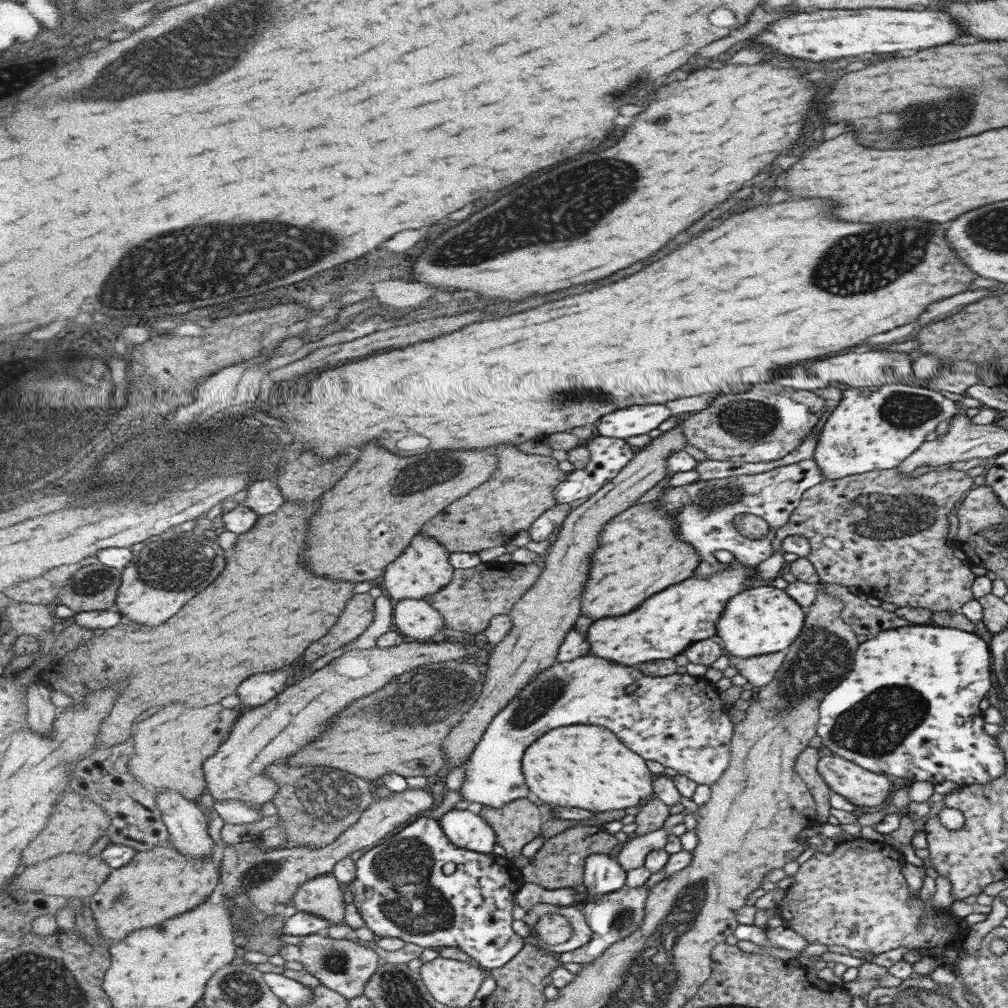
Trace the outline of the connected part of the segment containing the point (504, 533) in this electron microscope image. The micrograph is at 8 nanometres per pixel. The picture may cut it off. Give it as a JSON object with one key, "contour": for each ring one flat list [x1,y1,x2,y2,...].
{"contour":[[507,443,500,444,494,450,499,457,497,472,481,487,442,510,421,530,421,536,435,537,450,553,475,554,505,546,521,530,529,532,547,510,558,505,556,490,569,476,559,468,555,458,551,455,528,455,516,445]]}

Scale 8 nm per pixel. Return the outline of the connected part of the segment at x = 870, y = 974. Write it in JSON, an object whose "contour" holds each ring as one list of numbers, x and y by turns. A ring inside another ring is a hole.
{"contour":[[864,962,857,968,856,978,842,984,845,994,850,999,867,995,873,988,889,988,899,984,899,980,889,975,887,969,876,966,873,963]]}

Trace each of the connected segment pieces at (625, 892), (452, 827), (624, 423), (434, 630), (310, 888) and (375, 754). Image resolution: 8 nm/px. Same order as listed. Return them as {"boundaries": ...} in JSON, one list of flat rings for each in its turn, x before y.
{"boundaries":[[[623,887,621,890,599,897,584,906,584,913,587,915,589,926,593,929,592,940,580,949,563,953,560,956,562,962,577,962,580,965,596,961,613,942,619,942,639,930,647,917,647,902,650,887]],[[451,809,440,818,440,823,449,840,461,848,489,854,498,844,496,830,480,813]],[[665,404,631,406,600,418,597,423,598,435,619,439,641,436,659,428,672,415,671,409]],[[404,598,394,608,395,629,419,641,444,639,441,629,447,629,444,616,425,599]],[[333,873,322,874,312,881,304,882,304,885,297,888,297,892,293,894,291,900,296,910,316,914,330,920,333,924,341,924,345,922,345,891,346,887,337,881]],[[457,659,447,660,426,664,402,674,379,692,354,702,347,710,338,714,332,722,332,728,326,734,308,744,297,753,297,756,287,758,287,766,332,767,363,778,370,778,371,781,379,780,381,776,387,774,399,774,404,777,427,777,437,774,445,767,445,739,482,695,485,682,483,682,483,674,477,670,478,664,479,662,467,663]]]}

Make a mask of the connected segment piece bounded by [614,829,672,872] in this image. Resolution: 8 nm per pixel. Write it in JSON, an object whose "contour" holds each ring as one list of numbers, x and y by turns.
{"contour":[[659,829,645,836,636,836,621,846,614,857,618,859,621,866,626,868,627,872,635,870,635,868,641,868,641,866,644,866,647,855,652,850,666,848,666,842,671,834,670,829]]}

